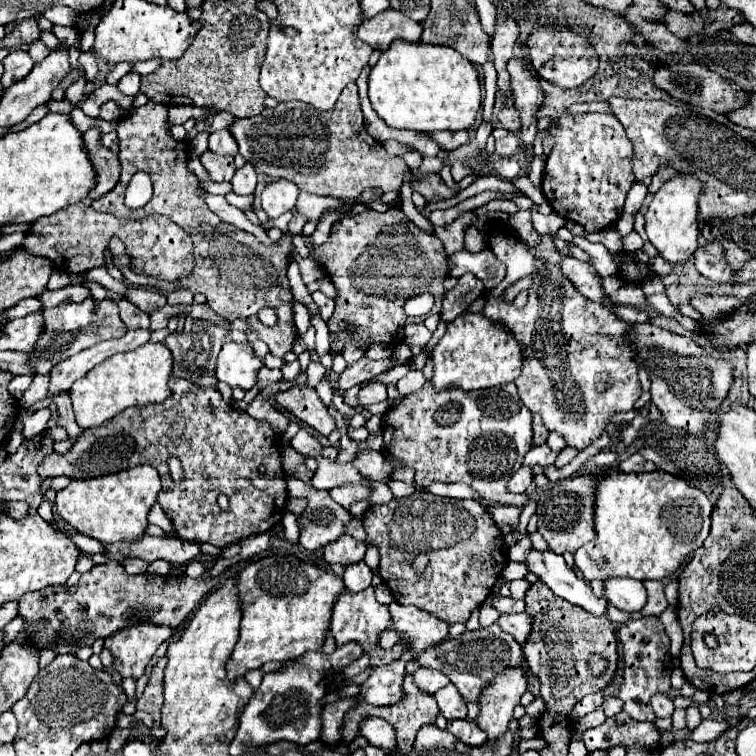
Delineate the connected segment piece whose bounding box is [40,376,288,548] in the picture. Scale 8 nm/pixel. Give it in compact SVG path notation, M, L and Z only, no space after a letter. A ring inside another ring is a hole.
M172 376L172 396L160 404L150 404L144 408L126 408L120 412L120 416L114 416L112 420L104 422L100 428L92 428L84 432L78 442L66 452L64 456L52 454L44 464L40 466L40 478L46 476L60 476L66 474L70 478L88 478L88 476L102 476L120 472L138 464L150 464L158 470L162 478L162 490L158 494L158 502L168 514L168 518L174 522L174 528L182 540L192 542L210 542L218 548L226 548L230 544L236 544L244 538L262 534L272 530L276 524L280 524L286 500L288 500L288 488L286 488L286 474L282 470L282 446L280 438L276 438L272 426L262 420L250 418L246 412L234 410L230 404L222 400L222 394L216 388L202 388L198 384L192 384L190 380ZM168 458L178 458L184 468L184 478L180 482L170 478ZM268 462L268 474L258 474L258 468ZM226 494L230 498L228 512L222 512L216 504L216 496Z

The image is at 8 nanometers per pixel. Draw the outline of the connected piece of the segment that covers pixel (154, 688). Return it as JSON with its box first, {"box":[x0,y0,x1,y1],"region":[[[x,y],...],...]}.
{"box":[136,656,166,740],"region":[[[166,656],[158,658],[156,666],[150,672],[148,686],[146,686],[144,694],[138,698],[138,704],[136,704],[136,710],[148,712],[152,716],[154,724],[150,728],[150,736],[154,740],[158,740],[158,738],[164,736],[164,730],[160,728],[160,706],[164,702],[164,698],[162,698],[162,676],[164,676],[164,668],[166,668]]]}

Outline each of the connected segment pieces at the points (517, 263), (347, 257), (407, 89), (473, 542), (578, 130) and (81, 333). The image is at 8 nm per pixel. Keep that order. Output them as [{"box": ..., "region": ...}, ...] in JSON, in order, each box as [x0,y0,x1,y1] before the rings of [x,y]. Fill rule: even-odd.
[{"box":[482,222,642,452],"region":[[[490,222],[486,236],[488,236],[488,248],[506,266],[506,276],[496,288],[486,292],[482,314],[488,316],[492,322],[498,322],[510,328],[518,344],[522,346],[524,366],[522,366],[522,374],[514,380],[514,384],[518,388],[518,396],[524,402],[524,406],[530,408],[530,412],[538,412],[548,430],[558,432],[566,440],[568,446],[580,452],[602,436],[602,432],[610,426],[612,416],[632,410],[642,394],[642,386],[638,380],[636,350],[628,342],[630,324],[620,320],[602,304],[596,304],[588,300],[586,296],[580,296],[578,288],[562,272],[560,264],[564,262],[564,256],[554,246],[554,234],[542,234],[540,242],[536,246],[530,246],[524,238],[514,234],[506,224]],[[536,260],[544,260],[542,270],[546,270],[546,274],[542,274],[540,268],[536,268]],[[524,276],[534,278],[536,290],[528,292],[526,308],[516,310],[512,304],[504,304],[500,296],[504,288],[508,288],[510,284],[514,284],[516,280]]]},{"box":[310,208,448,356],"region":[[[390,208],[388,212],[368,210],[362,216],[342,218],[332,226],[330,240],[312,250],[310,258],[324,268],[338,292],[334,314],[326,322],[328,330],[336,336],[330,344],[332,356],[342,352],[346,338],[356,340],[364,350],[372,344],[396,346],[404,342],[404,326],[424,322],[426,316],[408,318],[402,304],[422,292],[434,294],[436,302],[430,314],[440,314],[442,310],[442,282],[448,274],[444,246],[436,236],[414,226],[400,208]],[[348,326],[354,330],[348,332]]]},{"box":[368,40,480,130],"region":[[[394,40],[370,72],[368,96],[374,112],[392,128],[468,130],[480,108],[480,80],[476,68],[450,46]]]},{"box":[364,492,508,624],"region":[[[414,492],[412,496],[404,496],[400,500],[392,498],[388,504],[370,506],[364,514],[364,530],[380,550],[380,576],[386,586],[390,586],[396,602],[404,606],[412,604],[444,620],[446,624],[464,624],[470,614],[488,598],[496,580],[502,576],[502,570],[508,564],[508,548],[504,546],[504,536],[494,518],[478,500],[456,500],[434,496],[428,492]],[[420,552],[428,554],[430,558],[422,580],[416,578],[410,568],[412,558]]]},{"box":[542,114,634,232],"region":[[[564,114],[550,124],[556,146],[544,168],[542,192],[556,214],[578,222],[586,232],[600,232],[622,214],[626,194],[634,184],[630,160],[632,144],[618,118],[610,114]]]},{"box":[28,296,128,374],"region":[[[88,296],[84,302],[62,302],[56,308],[42,310],[44,314],[44,328],[36,342],[36,346],[28,352],[28,366],[34,368],[36,374],[50,374],[50,368],[54,368],[58,362],[68,360],[70,356],[102,342],[120,338],[126,334],[128,328],[124,328],[124,322],[118,316],[118,302],[104,298],[94,300]]]}]

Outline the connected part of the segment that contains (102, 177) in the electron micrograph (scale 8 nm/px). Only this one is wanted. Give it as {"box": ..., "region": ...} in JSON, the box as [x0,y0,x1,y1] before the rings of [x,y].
{"box":[84,128,120,198],"region":[[[96,128],[84,134],[84,144],[88,148],[88,156],[96,172],[96,184],[94,184],[96,188],[92,188],[92,192],[88,194],[90,198],[98,198],[106,190],[112,190],[112,186],[116,186],[116,180],[120,176],[120,162],[110,150],[106,150],[100,144],[100,136],[102,134]]]}

